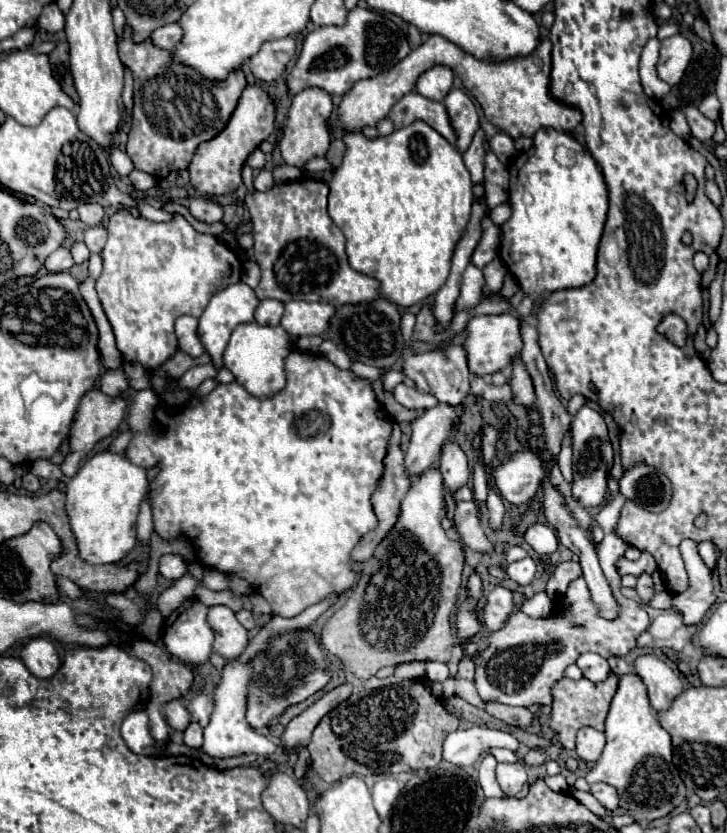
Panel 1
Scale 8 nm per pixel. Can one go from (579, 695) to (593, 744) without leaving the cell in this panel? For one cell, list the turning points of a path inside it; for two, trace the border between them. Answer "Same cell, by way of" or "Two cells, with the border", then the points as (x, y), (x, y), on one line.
Two cells, with the border (574, 749), (576, 745), (577, 732), (582, 727), (592, 726), (593, 728), (596, 728), (597, 730), (604, 732)

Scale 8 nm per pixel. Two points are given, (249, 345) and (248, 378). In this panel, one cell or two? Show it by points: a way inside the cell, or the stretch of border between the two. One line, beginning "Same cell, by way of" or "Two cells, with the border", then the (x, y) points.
Same cell, by way of (246, 362)

